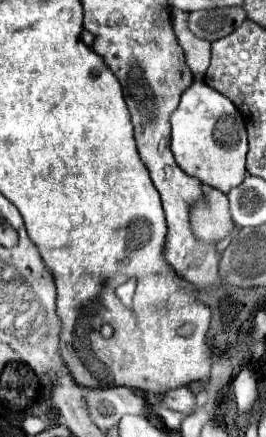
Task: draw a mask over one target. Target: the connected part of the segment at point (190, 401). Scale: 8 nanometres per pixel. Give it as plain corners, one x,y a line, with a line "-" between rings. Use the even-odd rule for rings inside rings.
180,386
180,388
174,388
174,390
166,390
162,402
172,410
190,414
190,412
194,412
196,398
194,398
194,394
190,392
188,386

